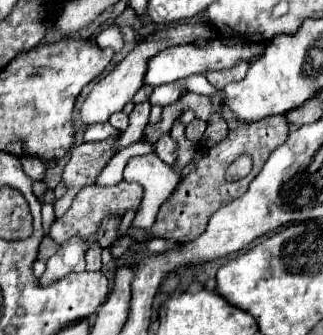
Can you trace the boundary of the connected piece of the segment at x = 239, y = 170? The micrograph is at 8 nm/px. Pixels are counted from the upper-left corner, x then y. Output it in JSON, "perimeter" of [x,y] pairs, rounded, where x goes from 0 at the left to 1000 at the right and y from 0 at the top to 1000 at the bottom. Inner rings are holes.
{"perimeter":[[[765,463],[740,469],[740,475],[728,475],[709,493],[709,504],[703,504],[703,540],[734,540],[734,534],[759,528],[771,510],[777,510],[777,469],[765,469]]]}

